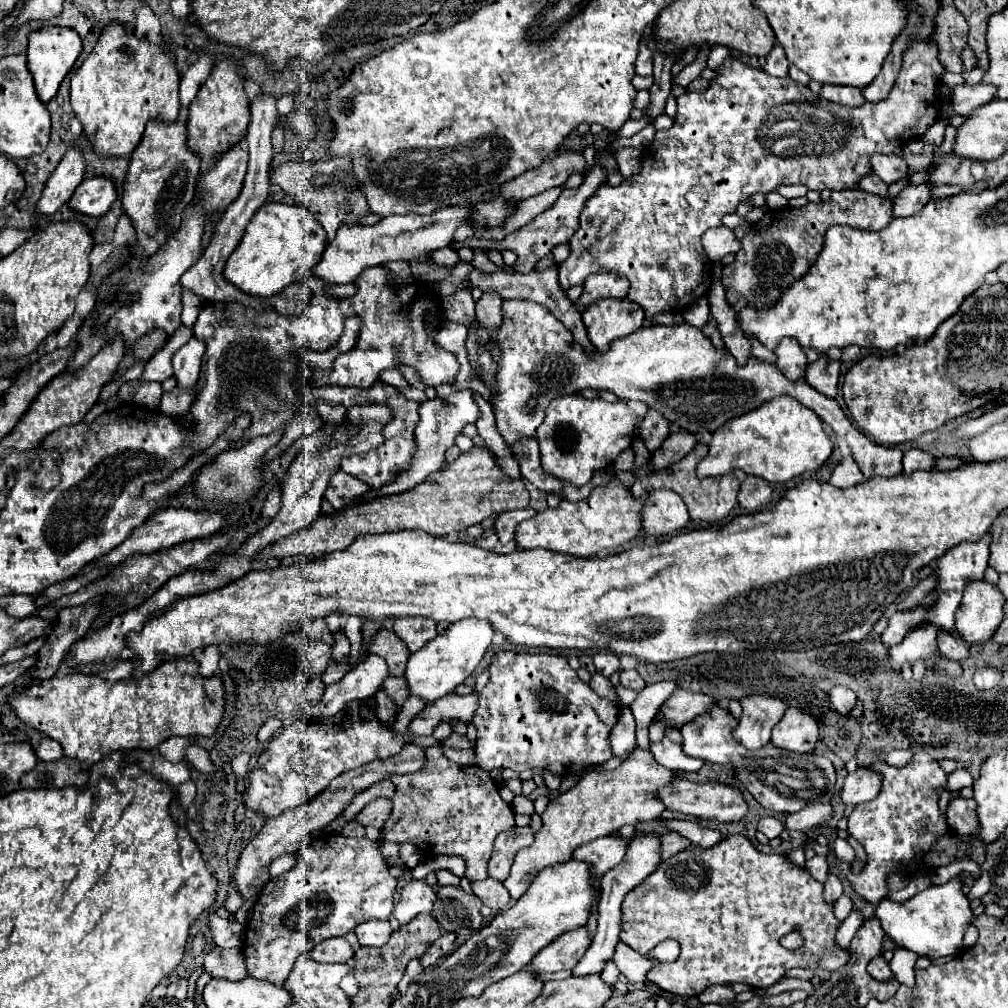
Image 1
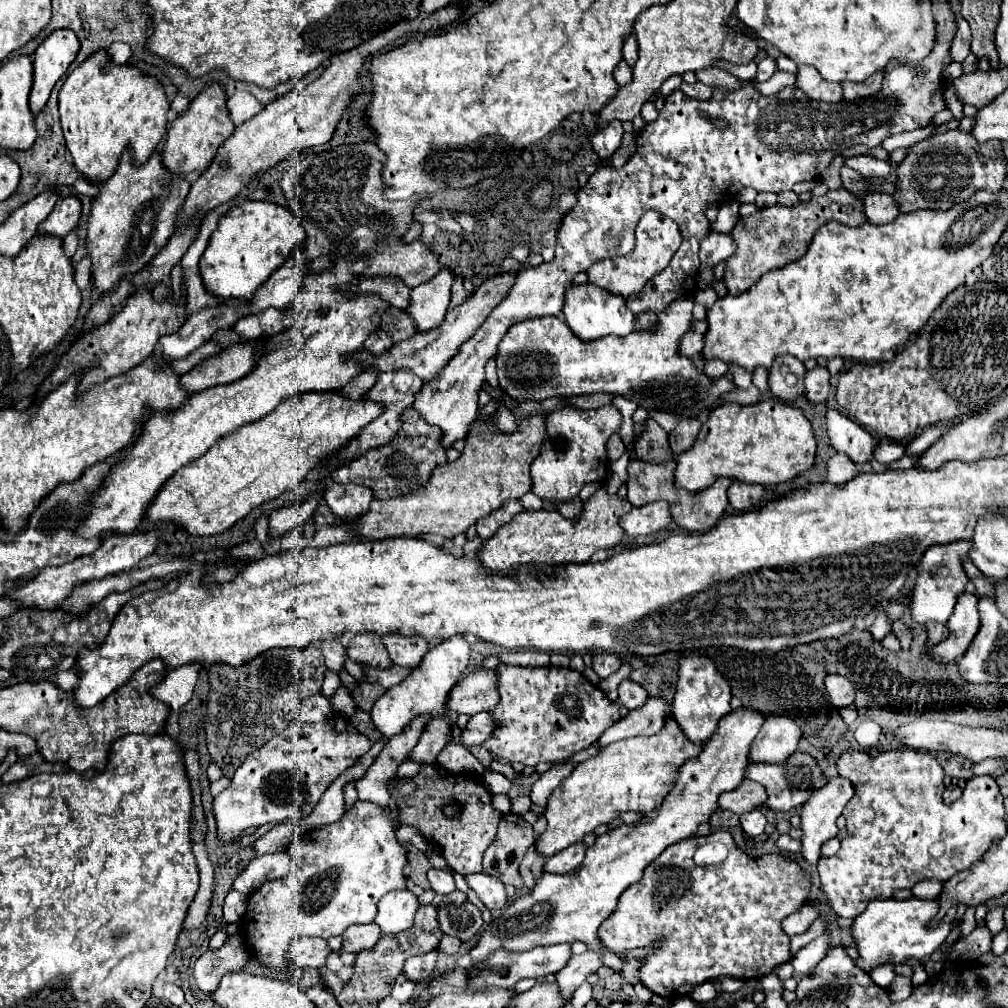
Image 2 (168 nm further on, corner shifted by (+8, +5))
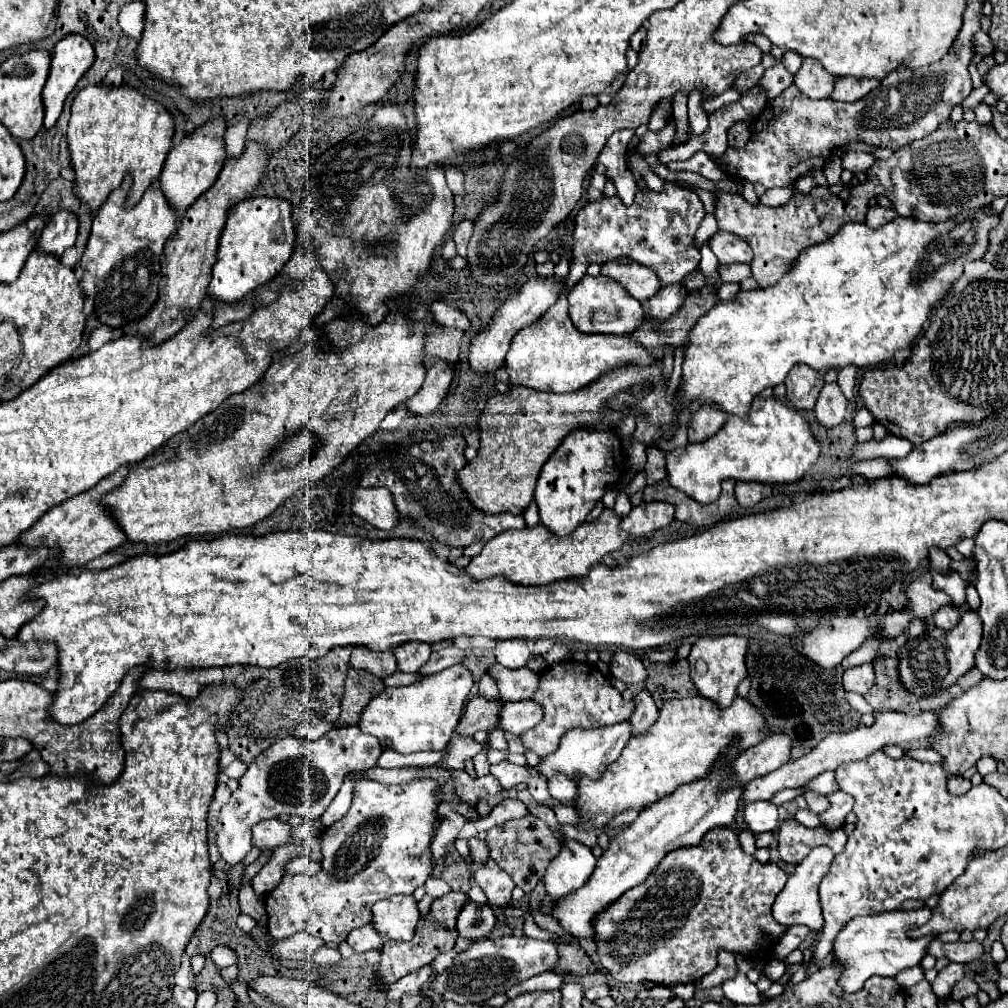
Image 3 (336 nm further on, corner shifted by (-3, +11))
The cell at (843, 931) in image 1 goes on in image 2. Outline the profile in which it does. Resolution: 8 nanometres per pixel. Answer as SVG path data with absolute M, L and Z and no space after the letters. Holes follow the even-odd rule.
M826 935L814 939L810 945L806 945L804 949L800 949L796 953L796 957L792 959L792 965L794 965L796 975L808 973L814 965L818 965L818 961L824 959L826 951L828 951L828 937Z

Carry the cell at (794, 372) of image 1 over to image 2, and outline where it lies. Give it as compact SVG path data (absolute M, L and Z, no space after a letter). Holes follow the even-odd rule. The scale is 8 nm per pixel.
M784 355L776 357L772 373L768 375L768 385L774 397L790 403L804 393L804 377L806 377L804 365L796 361L796 357Z

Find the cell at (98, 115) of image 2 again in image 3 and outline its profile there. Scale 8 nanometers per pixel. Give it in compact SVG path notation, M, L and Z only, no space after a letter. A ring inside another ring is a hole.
M91 83L77 91L73 103L71 103L71 119L67 129L69 139L69 151L71 151L71 163L77 173L75 177L75 193L89 203L91 211L97 211L99 205L107 199L107 195L117 189L123 181L123 177L129 173L133 177L133 187L129 189L127 205L135 205L139 197L145 193L145 189L153 183L153 179L159 179L165 157L169 149L173 147L173 133L175 133L175 121L173 115L165 105L159 101L145 97L131 85L103 85Z

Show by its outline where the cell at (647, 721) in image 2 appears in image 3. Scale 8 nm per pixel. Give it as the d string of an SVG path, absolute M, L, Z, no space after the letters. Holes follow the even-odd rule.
M617 723L615 727L599 727L599 729L573 729L567 731L561 739L561 745L555 753L545 757L539 765L539 771L545 777L553 777L557 771L569 777L583 773L587 777L601 777L601 773L621 755L623 747L631 739L631 723Z

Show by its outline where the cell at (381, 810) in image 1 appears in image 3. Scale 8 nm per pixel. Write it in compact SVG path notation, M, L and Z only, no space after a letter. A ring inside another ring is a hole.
M491 665L485 671L489 677L495 679L499 687L499 699L503 701L523 701L529 699L539 683L539 675L525 667L509 669L503 665Z

